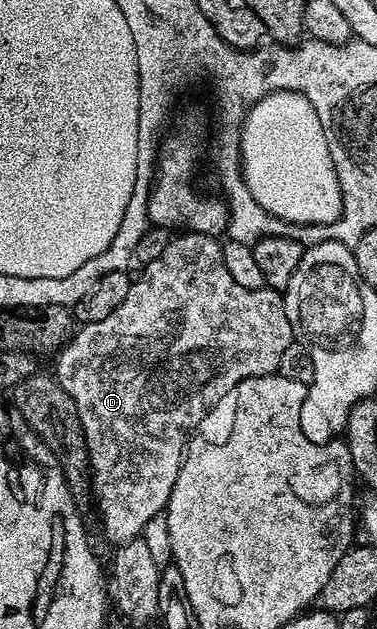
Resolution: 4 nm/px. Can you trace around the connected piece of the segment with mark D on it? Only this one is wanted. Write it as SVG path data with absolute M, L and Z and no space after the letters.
M182 232L145 270L141 278L134 280L127 294L127 299L115 308L107 319L99 322L87 322L74 332L65 342L60 353L56 354L57 370L55 376L58 383L75 399L75 407L79 411L81 426L85 432L85 446L89 452L89 468L91 470L91 493L97 496L97 505L101 508L101 529L105 537L112 543L129 540L140 534L145 524L158 516L168 506L169 496L175 487L175 479L179 479L181 462L187 452L187 446L194 436L193 428L208 415L209 411L218 405L228 394L236 390L237 384L248 377L268 377L277 373L279 359L283 351L295 340L294 331L288 321L285 302L278 290L268 287L263 289L248 289L239 287L235 279L227 271L227 263L223 263L222 242L215 237L202 233Z

